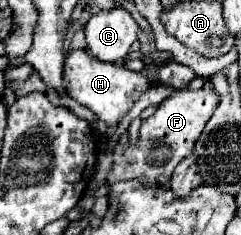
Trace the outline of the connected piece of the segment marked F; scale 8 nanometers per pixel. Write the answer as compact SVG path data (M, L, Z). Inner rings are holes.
M182 89L174 91L168 99L158 105L158 111L142 121L138 145L118 145L114 151L114 165L108 175L108 183L138 179L144 185L156 187L170 181L176 165L194 151L194 143L202 133L204 125L218 109L222 95L216 89Z

